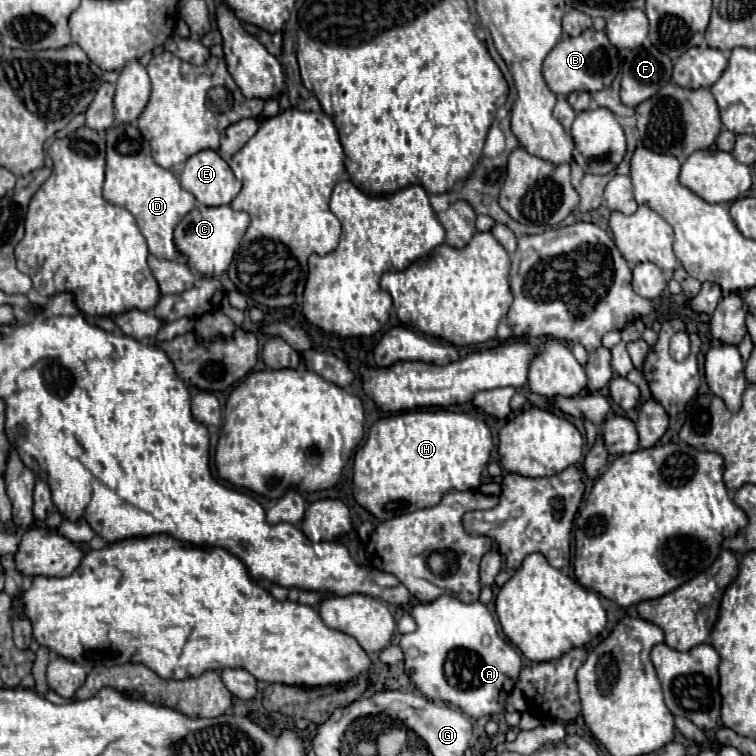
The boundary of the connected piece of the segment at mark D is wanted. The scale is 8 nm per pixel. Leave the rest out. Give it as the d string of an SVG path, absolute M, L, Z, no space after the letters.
M115 123L105 131L105 145L107 167L103 197L113 205L125 207L135 217L151 255L155 255L157 259L175 259L179 251L173 243L173 229L181 221L181 217L185 217L185 213L193 209L195 197L179 185L177 177L171 171L153 163L151 147L135 125Z

